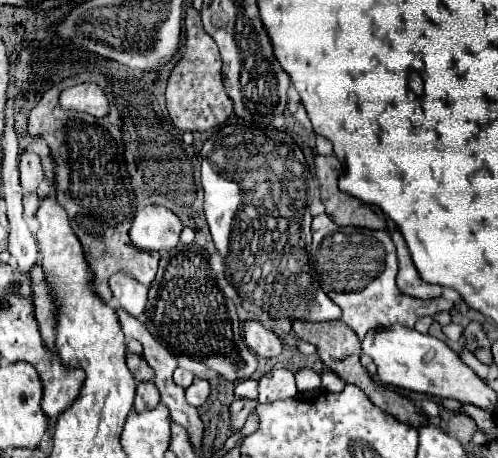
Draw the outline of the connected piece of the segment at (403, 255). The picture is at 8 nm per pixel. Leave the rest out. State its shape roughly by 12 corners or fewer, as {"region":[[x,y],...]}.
{"region":[[400,231],[392,233],[398,251],[398,287],[410,297],[442,297],[440,285],[420,279]]}

